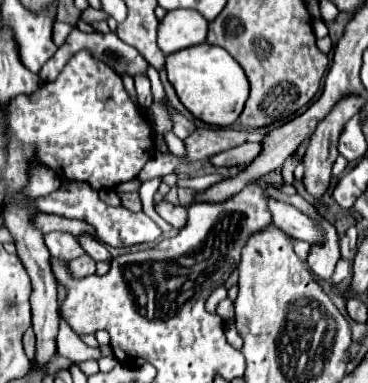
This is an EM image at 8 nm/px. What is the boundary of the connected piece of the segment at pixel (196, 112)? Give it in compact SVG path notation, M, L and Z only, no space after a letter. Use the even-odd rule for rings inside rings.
M199 43L189 49L181 49L165 59L165 67L169 83L175 87L177 97L193 117L217 127L229 127L239 119L249 97L249 81L241 65L223 47Z

